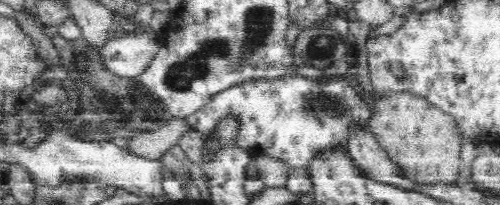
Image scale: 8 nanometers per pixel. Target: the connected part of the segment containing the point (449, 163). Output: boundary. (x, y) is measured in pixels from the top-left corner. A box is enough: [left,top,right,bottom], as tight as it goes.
[367,93,463,185]

